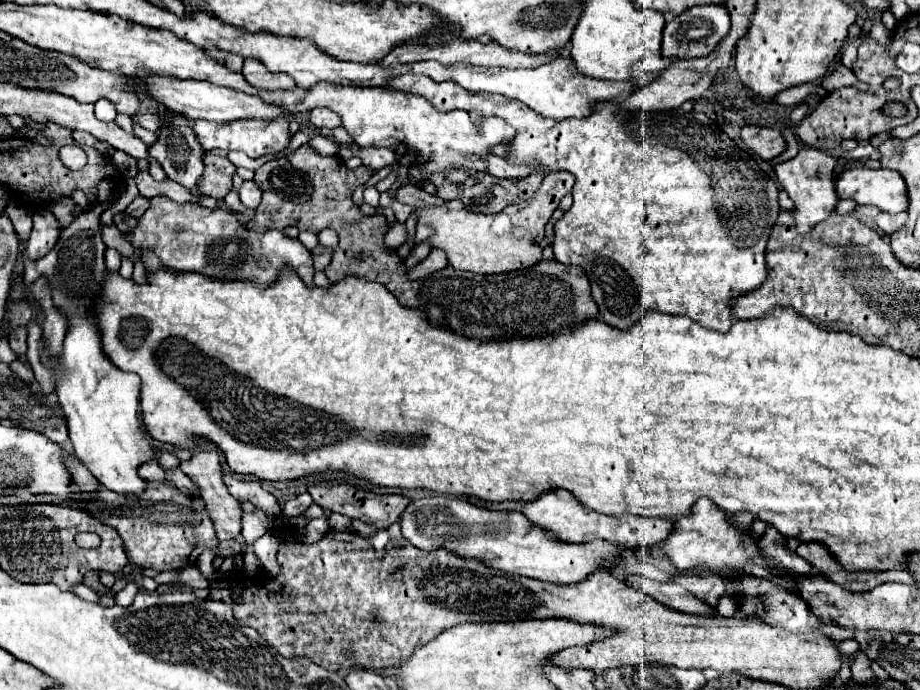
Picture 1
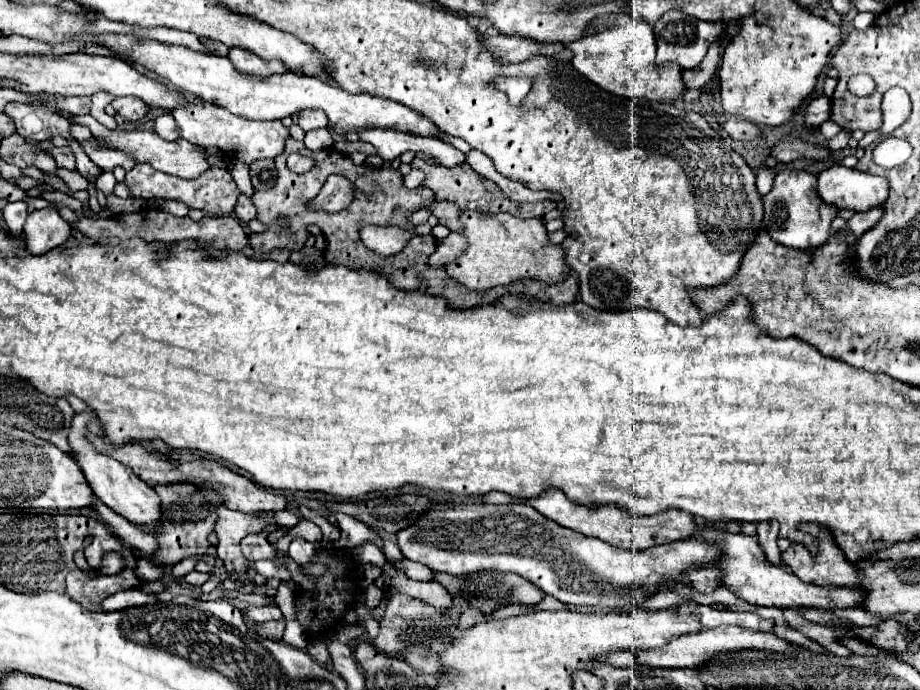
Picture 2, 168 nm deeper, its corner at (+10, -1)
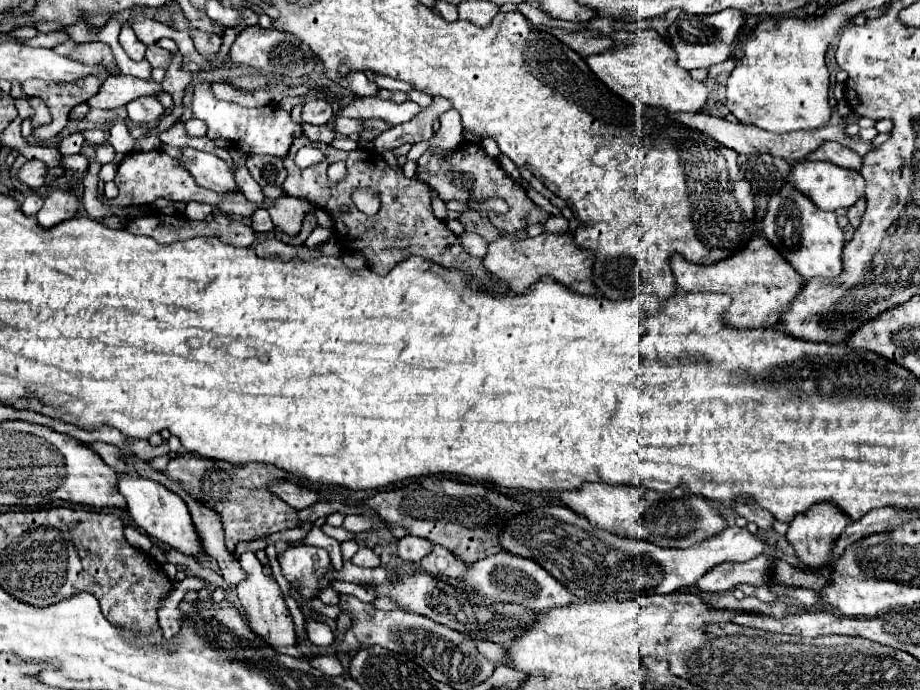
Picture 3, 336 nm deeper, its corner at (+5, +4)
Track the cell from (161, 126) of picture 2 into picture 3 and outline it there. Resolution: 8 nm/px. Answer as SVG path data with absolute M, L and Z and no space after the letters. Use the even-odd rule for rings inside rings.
M187 119L187 121L183 121L183 125L185 125L189 137L201 137L201 135L205 135L205 123L199 121L199 119Z

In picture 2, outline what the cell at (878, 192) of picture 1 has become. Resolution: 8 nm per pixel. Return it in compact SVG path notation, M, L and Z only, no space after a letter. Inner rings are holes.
M842 164L822 170L816 180L816 190L822 202L832 204L836 208L864 212L874 206L882 206L888 196L886 178L864 174Z

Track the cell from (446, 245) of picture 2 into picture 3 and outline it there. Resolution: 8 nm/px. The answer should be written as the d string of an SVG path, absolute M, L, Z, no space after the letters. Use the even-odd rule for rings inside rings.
M465 231L463 235L459 235L459 241L461 241L461 247L473 255L473 257L483 257L487 253L487 241L483 241L479 235L475 233L469 233Z

